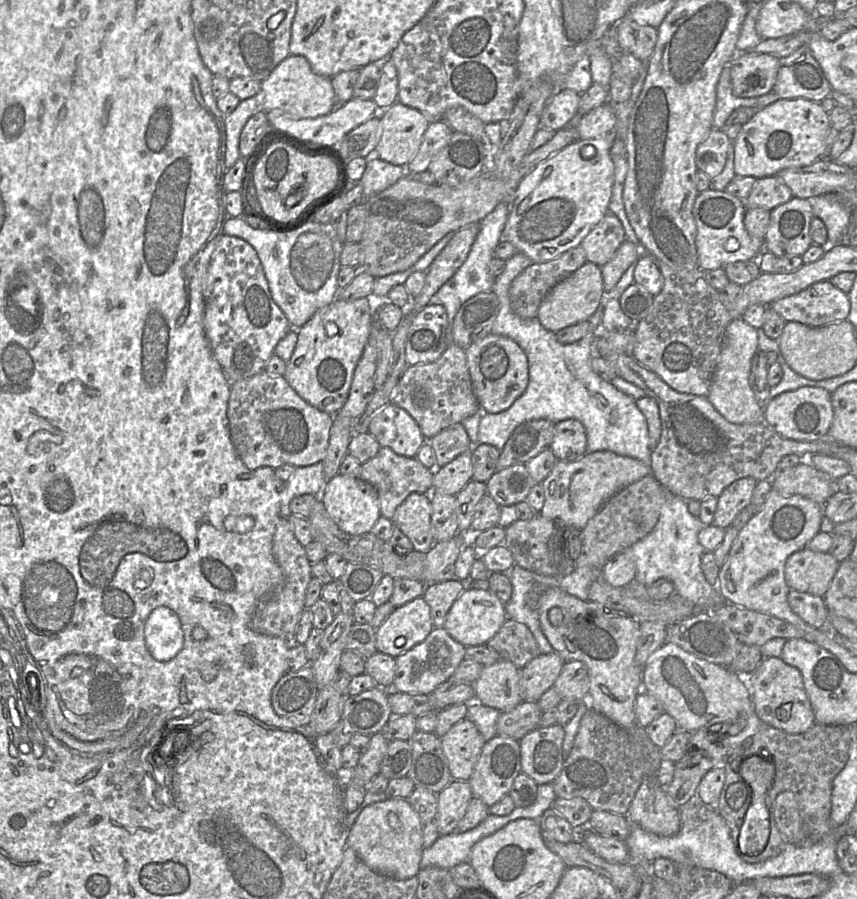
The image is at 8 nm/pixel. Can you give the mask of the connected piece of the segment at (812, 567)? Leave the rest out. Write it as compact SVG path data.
M803 548L792 553L785 562L784 576L790 589L823 597L839 567L829 553Z

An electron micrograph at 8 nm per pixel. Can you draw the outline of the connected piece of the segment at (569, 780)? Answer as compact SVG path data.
M590 708L581 718L570 754L564 760L563 768L553 782L554 793L556 798L583 798L593 810L626 815L643 776L645 774L657 774L658 778L660 760L660 749L650 741L645 727L636 726L634 729L627 731L605 715Z

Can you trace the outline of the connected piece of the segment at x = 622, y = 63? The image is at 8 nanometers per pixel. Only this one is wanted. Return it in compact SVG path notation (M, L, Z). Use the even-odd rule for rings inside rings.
M624 51L620 60L612 63L612 74L608 84L608 101L612 106L630 99L632 87L638 78L638 67L643 67L643 63L645 62Z

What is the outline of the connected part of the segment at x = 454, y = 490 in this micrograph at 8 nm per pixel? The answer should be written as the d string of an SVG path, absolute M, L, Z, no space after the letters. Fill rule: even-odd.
M469 451L434 470L433 491L457 496L472 479L472 451Z

